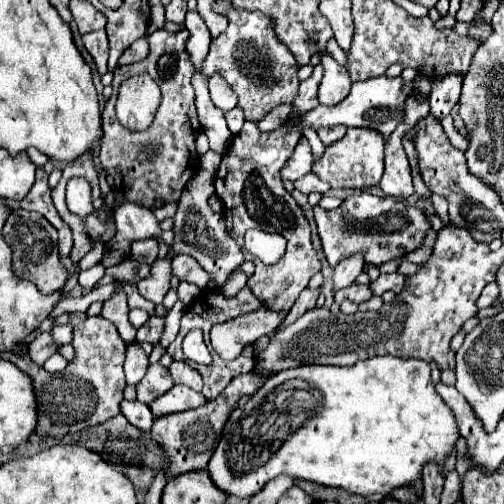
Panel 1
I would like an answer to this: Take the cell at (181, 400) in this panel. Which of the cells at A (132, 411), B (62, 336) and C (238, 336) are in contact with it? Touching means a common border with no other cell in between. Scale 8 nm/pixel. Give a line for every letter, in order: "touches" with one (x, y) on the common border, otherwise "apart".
A: touches (151, 411)
B: apart
C: apart

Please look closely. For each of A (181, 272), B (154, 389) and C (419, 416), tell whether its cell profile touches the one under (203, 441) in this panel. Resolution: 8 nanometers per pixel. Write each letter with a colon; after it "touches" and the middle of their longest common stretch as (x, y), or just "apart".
A: apart
B: apart
C: touches (220, 438)

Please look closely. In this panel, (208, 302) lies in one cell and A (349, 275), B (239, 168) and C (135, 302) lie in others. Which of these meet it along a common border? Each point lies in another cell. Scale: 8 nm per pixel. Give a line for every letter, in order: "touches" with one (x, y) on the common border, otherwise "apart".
A: apart
B: touches (254, 294)
C: apart

